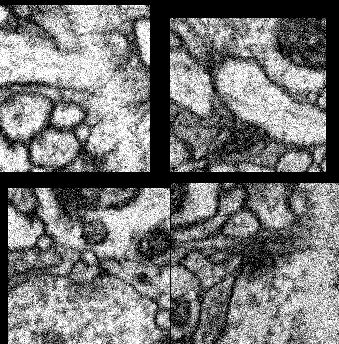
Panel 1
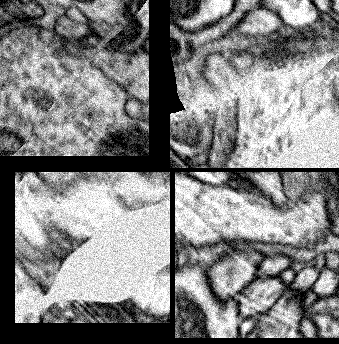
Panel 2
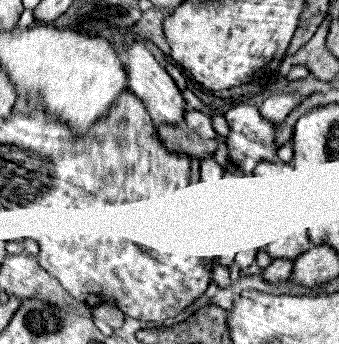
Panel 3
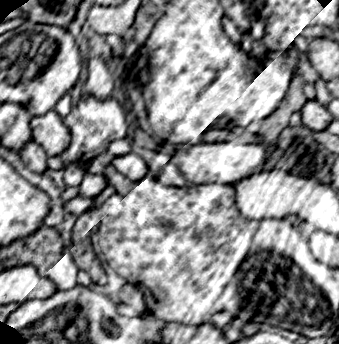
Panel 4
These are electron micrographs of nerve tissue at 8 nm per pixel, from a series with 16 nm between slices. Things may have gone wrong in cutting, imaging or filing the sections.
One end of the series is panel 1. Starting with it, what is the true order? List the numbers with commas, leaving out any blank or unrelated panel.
1, 2, 3, 4

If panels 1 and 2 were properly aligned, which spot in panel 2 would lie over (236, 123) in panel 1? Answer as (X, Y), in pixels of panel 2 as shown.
(72, 244)

